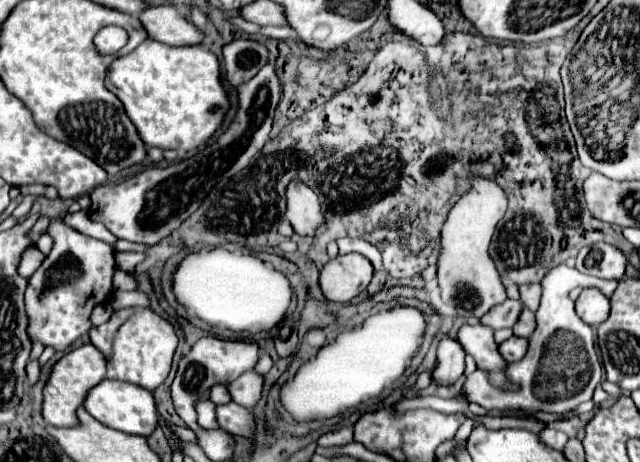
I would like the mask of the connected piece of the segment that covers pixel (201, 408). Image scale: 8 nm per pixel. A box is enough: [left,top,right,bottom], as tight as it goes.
[195,399,219,429]

